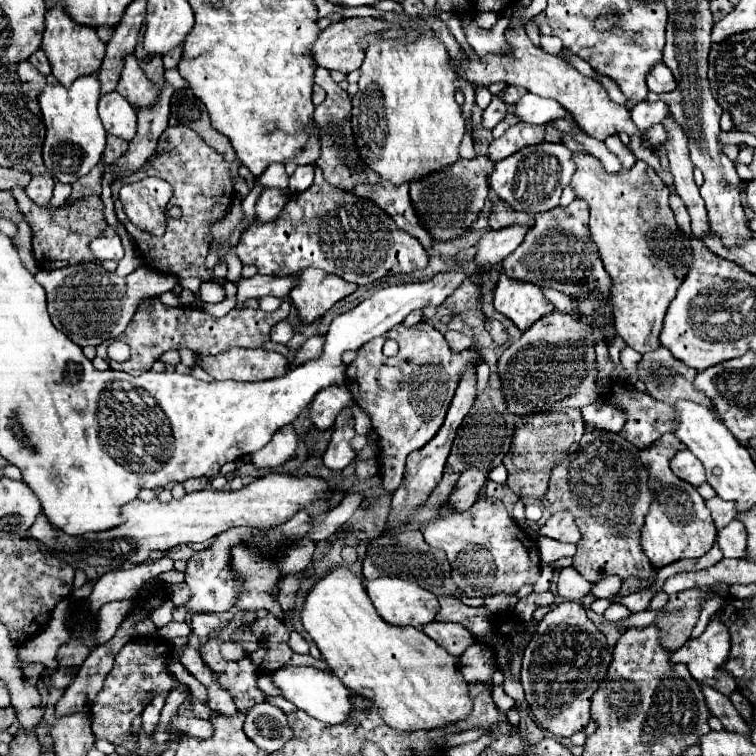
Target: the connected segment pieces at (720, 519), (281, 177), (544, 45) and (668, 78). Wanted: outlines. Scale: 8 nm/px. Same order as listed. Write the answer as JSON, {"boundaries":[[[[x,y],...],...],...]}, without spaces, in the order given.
{"boundaries":[[[[713,497],[713,499],[707,501],[707,507],[711,511],[711,519],[713,519],[717,529],[725,527],[727,523],[731,523],[737,517],[737,505],[733,501],[725,501],[721,497]]],[[[271,163],[265,173],[259,177],[259,183],[263,187],[277,187],[277,189],[287,189],[287,173],[283,163]]],[[[542,35],[540,38],[540,47],[545,53],[558,55],[559,49],[563,48],[563,44],[562,41],[559,41],[559,37]]],[[[657,65],[657,69],[653,69],[653,73],[649,73],[647,77],[647,87],[655,93],[665,93],[665,91],[673,91],[675,89],[675,77],[673,73],[667,69],[667,65]]]]}

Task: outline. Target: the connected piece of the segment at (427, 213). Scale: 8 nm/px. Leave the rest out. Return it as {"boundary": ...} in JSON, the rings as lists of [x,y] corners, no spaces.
{"boundary":[[[475,155],[473,159],[457,159],[453,165],[437,169],[417,181],[411,181],[411,203],[419,217],[419,223],[429,231],[433,241],[451,241],[469,231],[483,211],[489,175],[493,173],[495,161],[487,155]]]}

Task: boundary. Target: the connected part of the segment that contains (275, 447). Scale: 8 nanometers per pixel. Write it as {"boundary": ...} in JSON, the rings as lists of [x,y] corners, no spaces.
{"boundary":[[[285,425],[273,435],[273,439],[263,449],[251,453],[251,463],[259,469],[281,467],[297,455],[297,447],[299,447],[299,437],[293,425]]]}

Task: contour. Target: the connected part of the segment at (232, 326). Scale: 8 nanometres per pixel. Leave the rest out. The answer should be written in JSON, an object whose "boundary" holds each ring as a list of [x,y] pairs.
{"boundary":[[[157,297],[147,299],[139,305],[135,317],[127,325],[127,329],[119,335],[131,347],[131,359],[125,363],[115,363],[107,357],[109,341],[97,345],[97,355],[109,363],[111,369],[125,371],[129,375],[141,375],[151,369],[151,365],[169,349],[189,347],[197,355],[217,355],[231,347],[261,347],[269,341],[271,327],[285,319],[291,309],[291,299],[285,297],[281,307],[273,313],[265,313],[261,309],[231,309],[225,317],[213,317],[211,313],[197,307],[165,307]]]}

